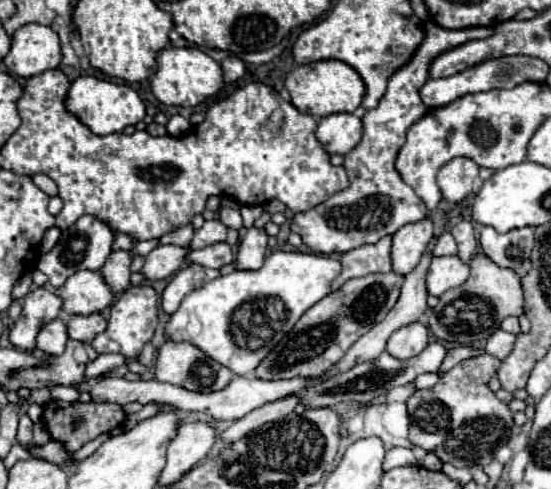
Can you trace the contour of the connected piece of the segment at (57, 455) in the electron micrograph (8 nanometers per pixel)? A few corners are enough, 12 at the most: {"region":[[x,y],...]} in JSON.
{"region":[[62,440],[24,446],[32,456],[76,472],[78,460]]}

